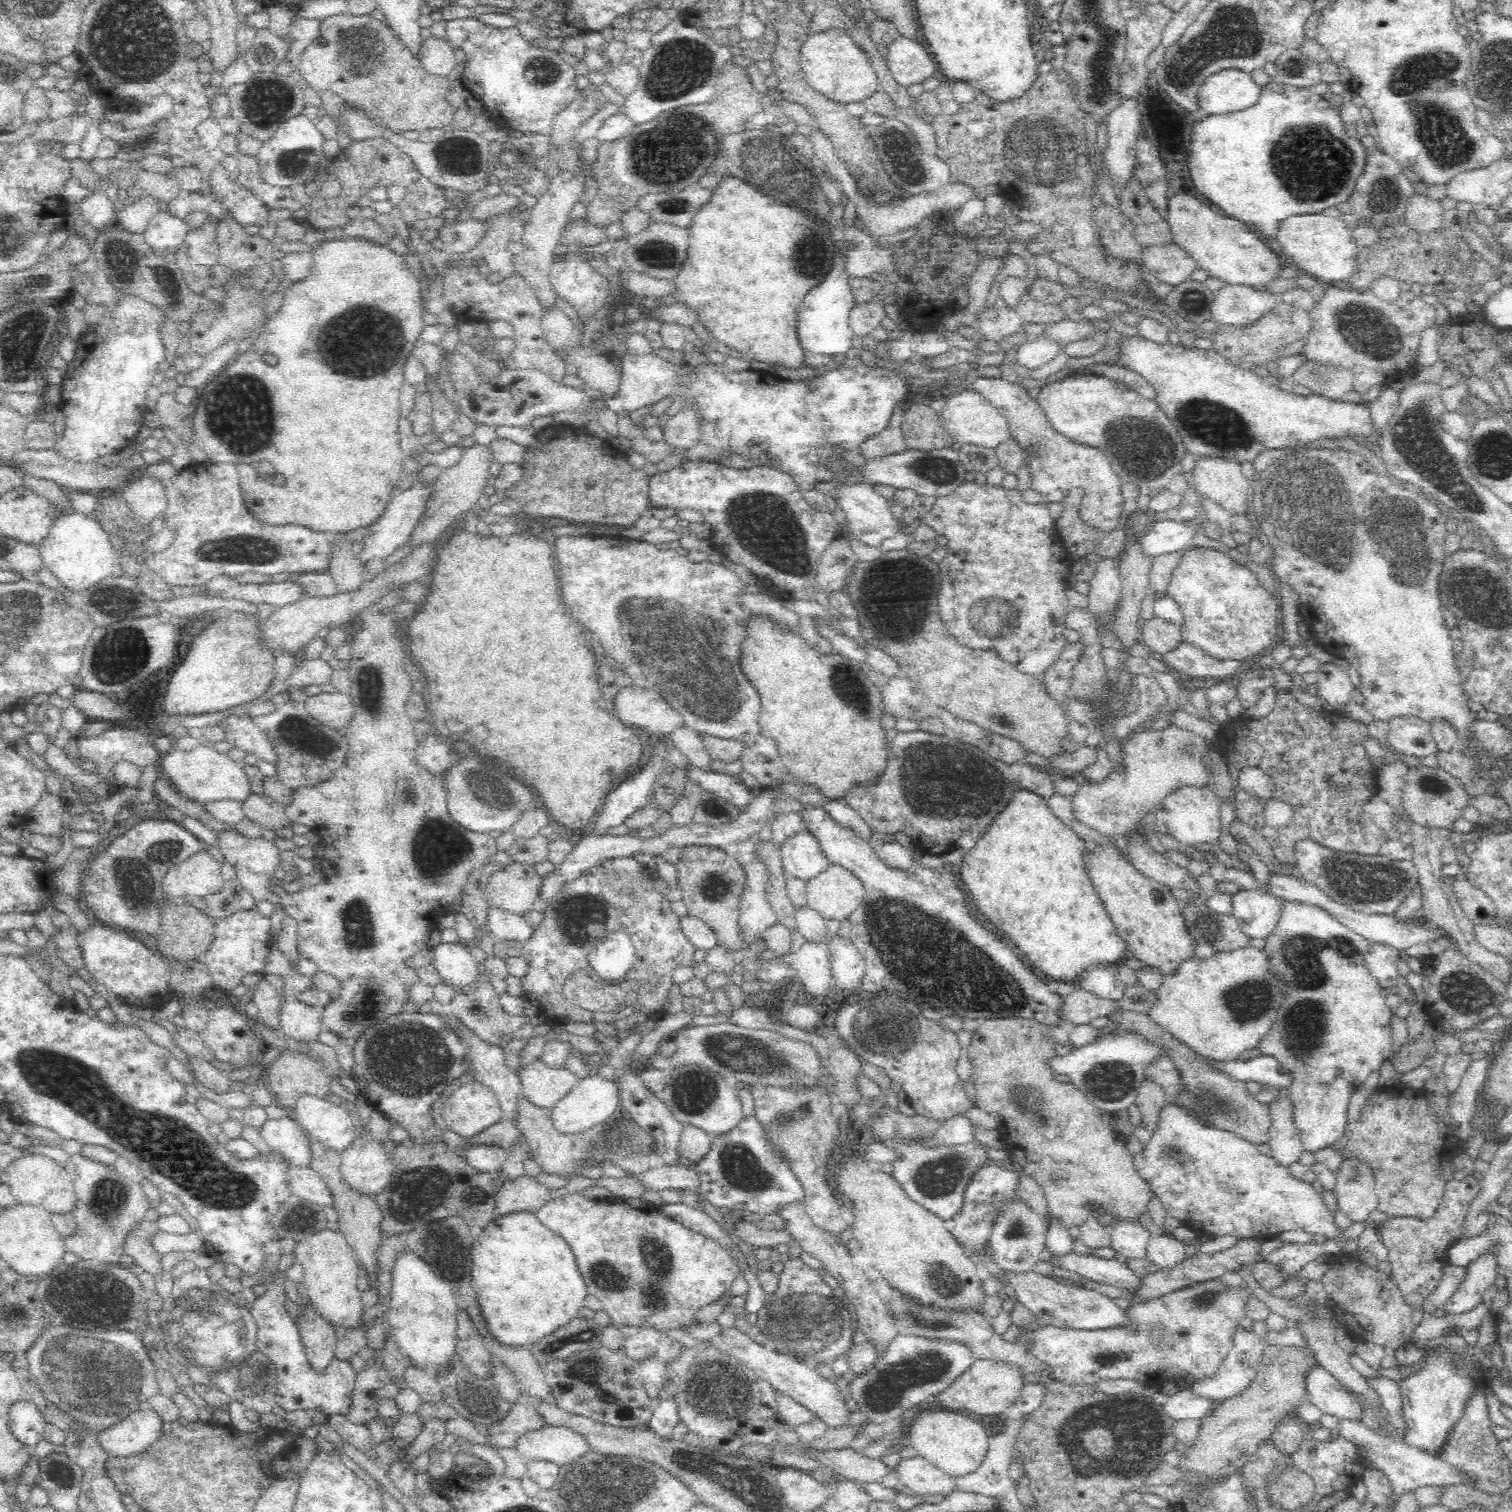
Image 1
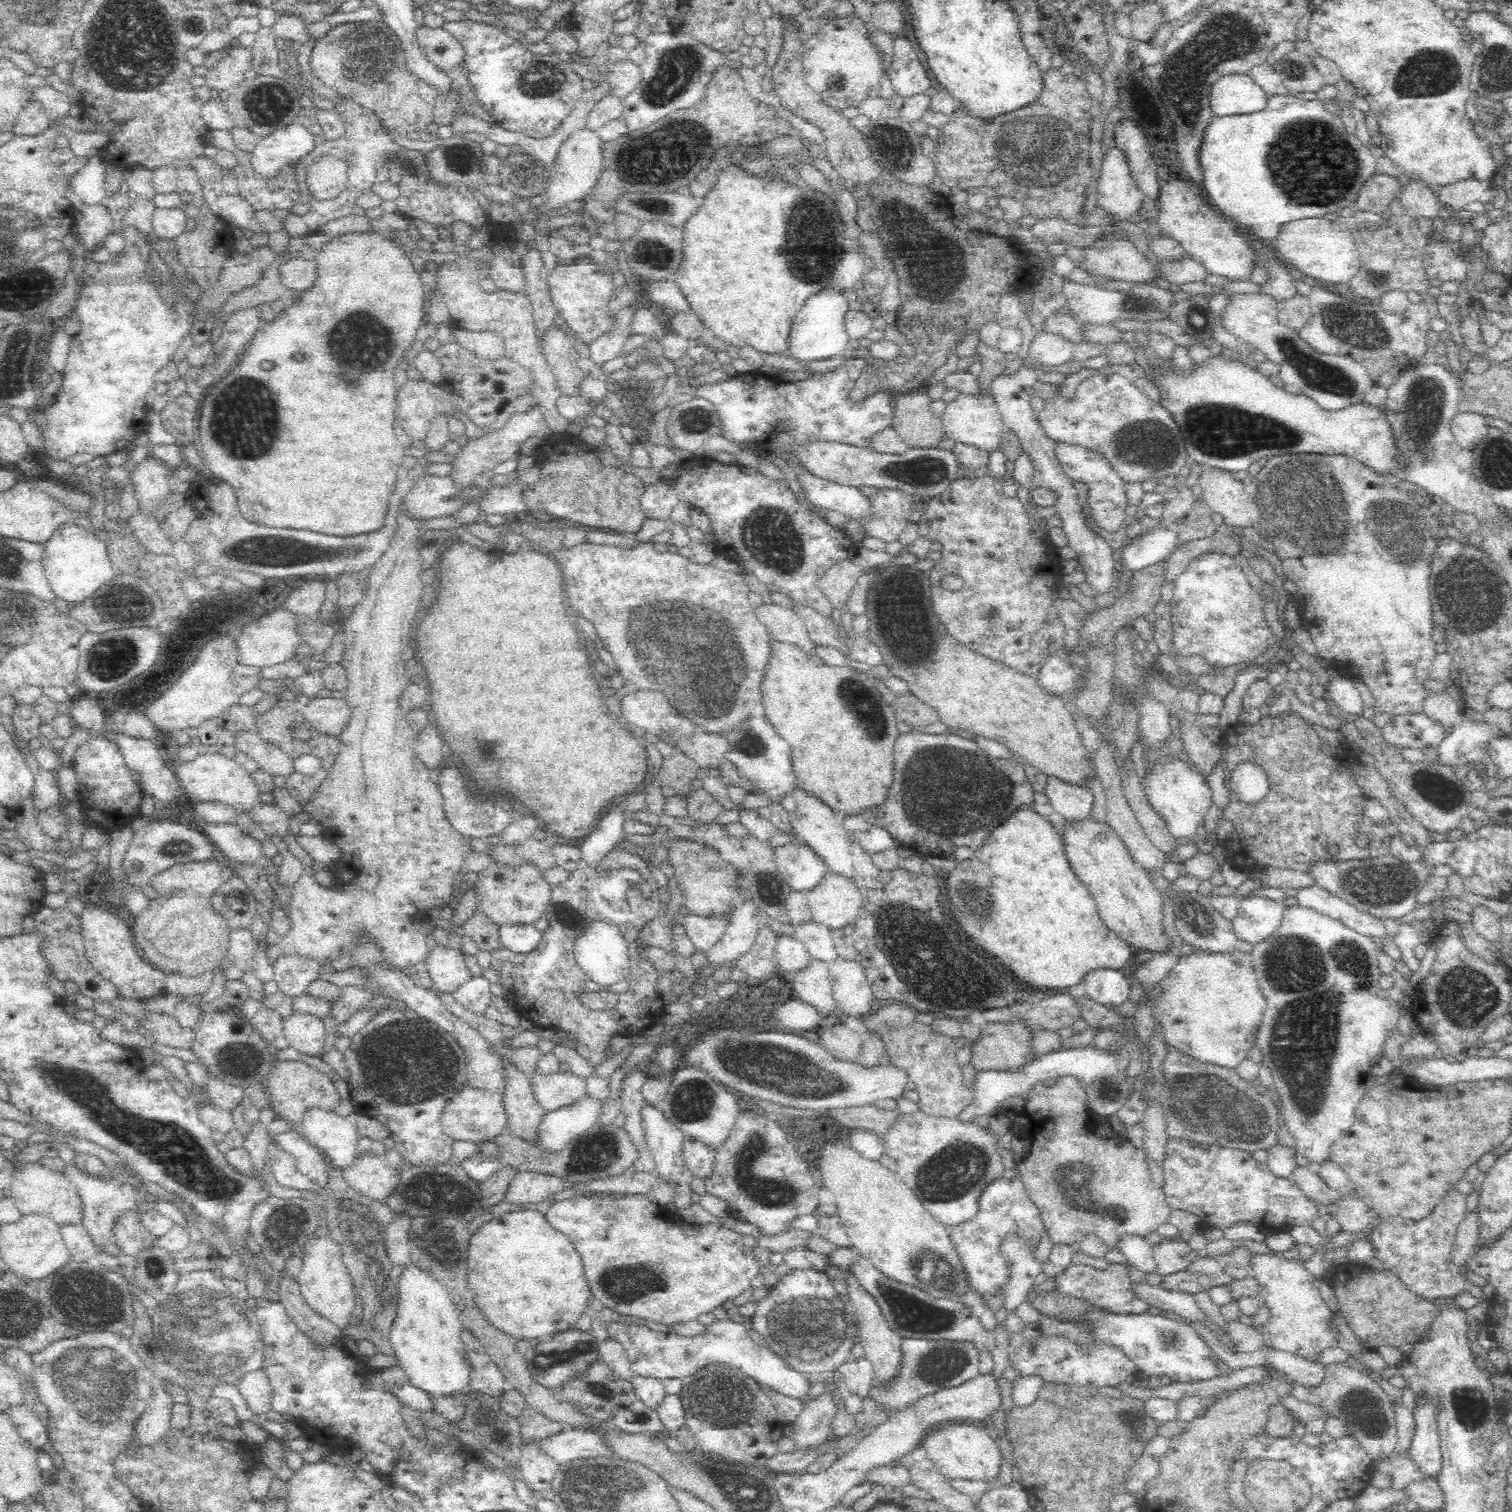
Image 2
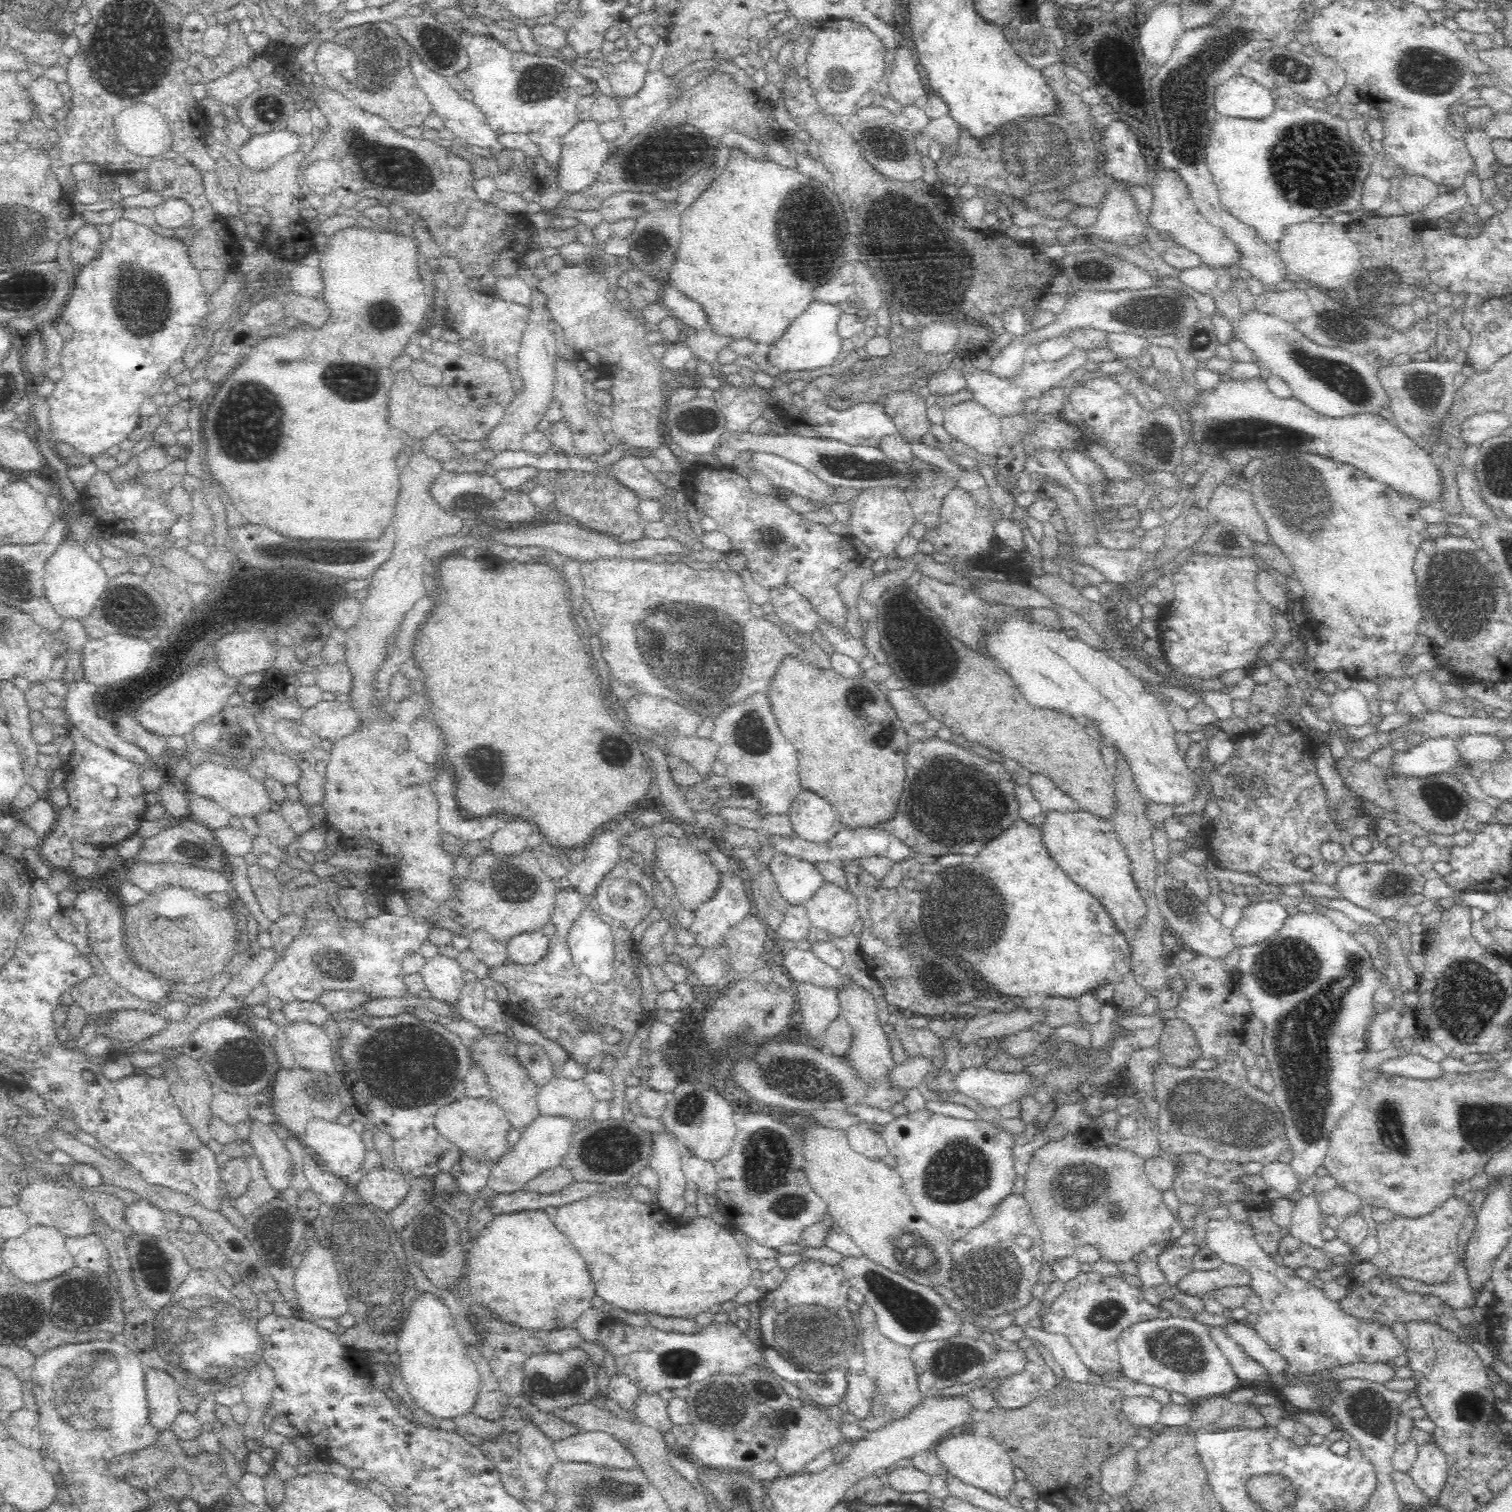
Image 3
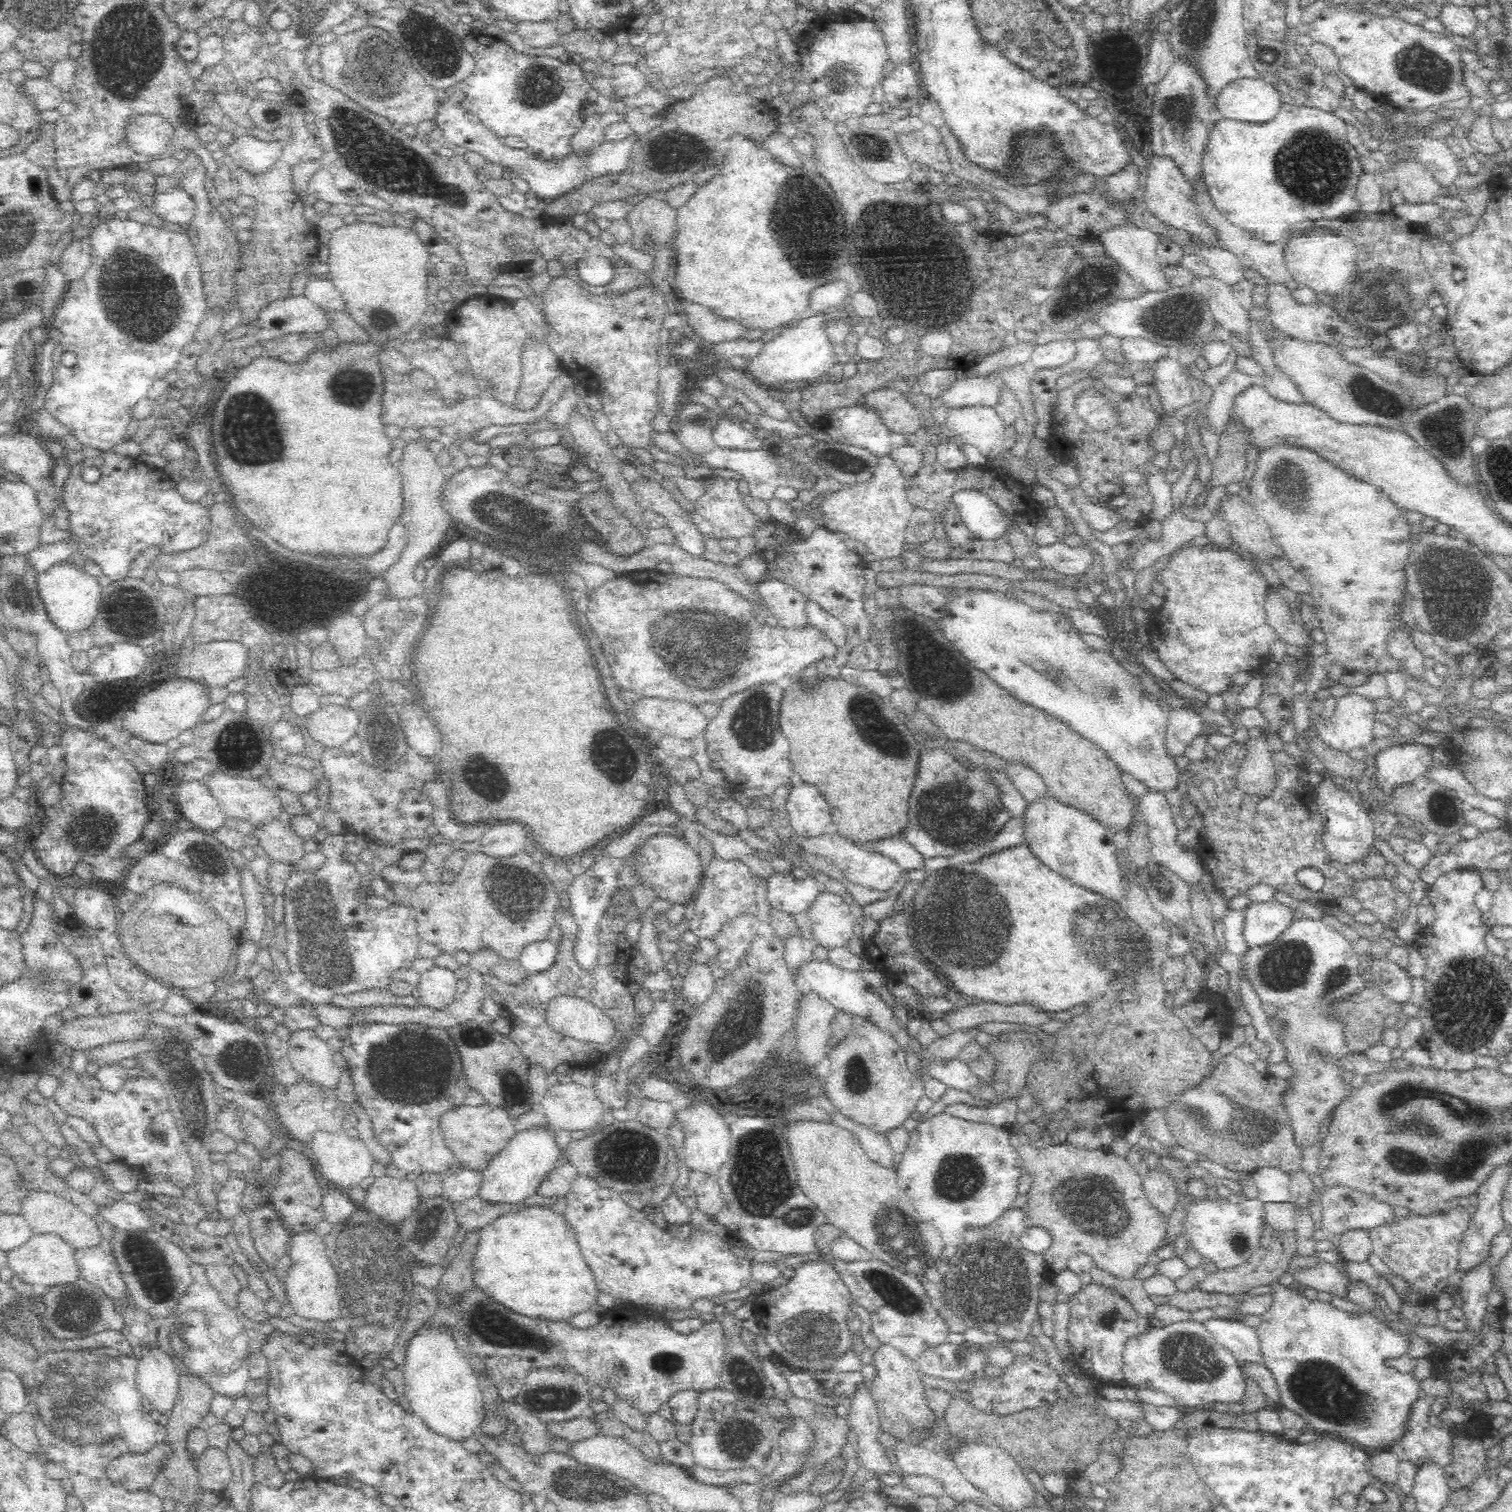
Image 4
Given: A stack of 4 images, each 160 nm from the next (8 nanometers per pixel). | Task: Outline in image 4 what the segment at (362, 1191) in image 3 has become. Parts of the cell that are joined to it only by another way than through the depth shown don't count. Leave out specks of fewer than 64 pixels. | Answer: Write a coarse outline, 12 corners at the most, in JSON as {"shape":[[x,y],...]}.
{"shape":[[385,1175],[362,1208],[397,1230],[423,1199],[411,1177]]}

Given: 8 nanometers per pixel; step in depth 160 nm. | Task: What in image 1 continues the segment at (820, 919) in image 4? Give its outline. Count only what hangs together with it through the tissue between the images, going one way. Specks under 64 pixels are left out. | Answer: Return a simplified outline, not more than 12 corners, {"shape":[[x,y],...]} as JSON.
{"shape":[[830,864],[805,886],[809,910],[850,920],[865,896],[860,880]]}

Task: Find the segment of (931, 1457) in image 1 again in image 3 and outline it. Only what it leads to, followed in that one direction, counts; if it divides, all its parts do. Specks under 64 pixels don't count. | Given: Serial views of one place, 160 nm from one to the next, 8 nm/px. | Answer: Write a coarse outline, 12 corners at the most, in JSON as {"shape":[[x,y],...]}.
{"shape":[[956,1432],[935,1450],[962,1482],[1014,1494],[1014,1466],[994,1440]]}

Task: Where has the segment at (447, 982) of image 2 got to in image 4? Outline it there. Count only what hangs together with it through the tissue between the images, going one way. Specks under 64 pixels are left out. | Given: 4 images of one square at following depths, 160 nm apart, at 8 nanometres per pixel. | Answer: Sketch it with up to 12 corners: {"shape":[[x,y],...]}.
{"shape":[[435,966],[419,975],[422,1006],[444,1010],[458,995],[458,973]]}

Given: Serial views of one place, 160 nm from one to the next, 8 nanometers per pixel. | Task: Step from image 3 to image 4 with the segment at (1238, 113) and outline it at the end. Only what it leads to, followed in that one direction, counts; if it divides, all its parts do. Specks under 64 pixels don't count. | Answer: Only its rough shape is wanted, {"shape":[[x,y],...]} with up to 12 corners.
{"shape":[[1260,77],[1232,81],[1217,100],[1222,118],[1270,122],[1280,91]]}

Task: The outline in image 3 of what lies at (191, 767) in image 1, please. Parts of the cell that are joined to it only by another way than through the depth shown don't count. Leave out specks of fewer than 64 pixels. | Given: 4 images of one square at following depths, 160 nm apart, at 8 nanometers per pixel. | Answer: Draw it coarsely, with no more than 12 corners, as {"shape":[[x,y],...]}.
{"shape":[[211,759],[184,780],[232,816],[270,811],[262,782]]}

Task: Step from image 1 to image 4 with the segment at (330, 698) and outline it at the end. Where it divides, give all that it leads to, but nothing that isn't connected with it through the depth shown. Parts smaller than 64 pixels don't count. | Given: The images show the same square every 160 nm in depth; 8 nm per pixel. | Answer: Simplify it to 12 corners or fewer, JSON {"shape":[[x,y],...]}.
{"shape":[[322,706],[302,726],[326,748],[354,737],[356,710]]}

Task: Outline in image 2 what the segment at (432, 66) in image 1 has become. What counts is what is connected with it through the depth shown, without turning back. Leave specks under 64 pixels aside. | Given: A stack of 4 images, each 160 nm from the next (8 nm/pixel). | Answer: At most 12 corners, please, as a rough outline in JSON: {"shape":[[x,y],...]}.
{"shape":[[418,26],[414,37],[429,62],[448,74],[465,48],[444,27]]}

